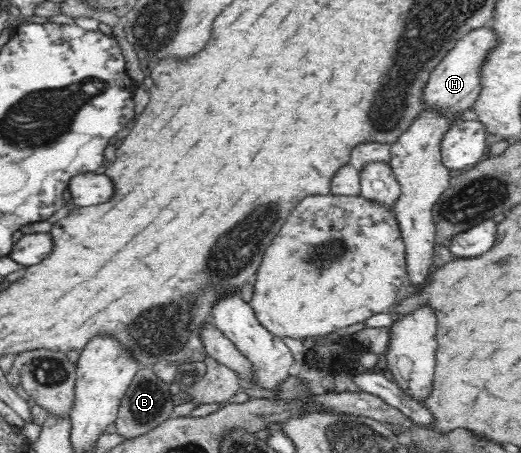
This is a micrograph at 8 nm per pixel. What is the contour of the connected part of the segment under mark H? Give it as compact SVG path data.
M491 23L468 32L457 40L457 44L445 54L445 58L432 72L427 86L423 88L425 109L435 107L445 111L447 115L469 110L479 98L479 92L483 90L483 83L481 83L483 82L483 64L497 46L499 46L499 35L491 27Z

